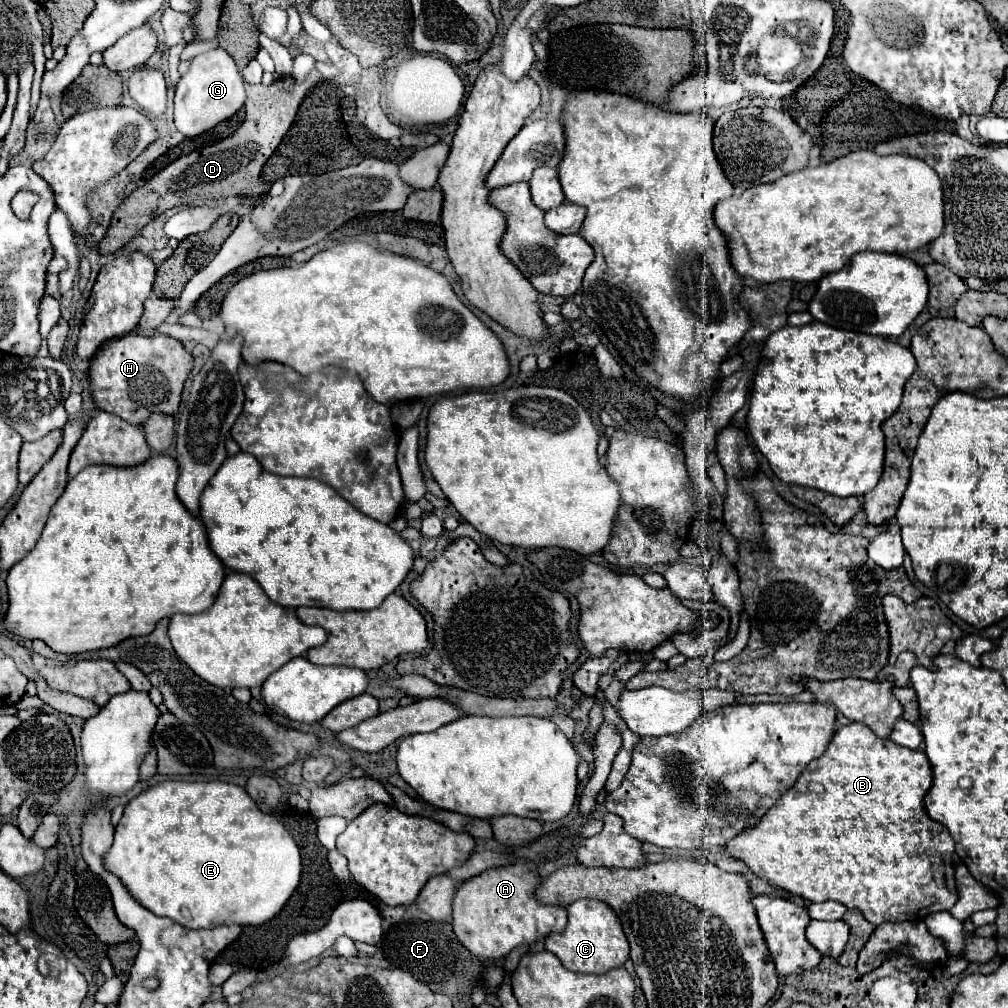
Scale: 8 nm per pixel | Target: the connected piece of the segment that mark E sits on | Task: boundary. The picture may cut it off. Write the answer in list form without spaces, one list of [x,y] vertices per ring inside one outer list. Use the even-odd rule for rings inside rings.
[[[165,780],[159,782],[157,786],[149,788],[149,790],[143,790],[139,796],[135,796],[125,806],[125,814],[119,820],[119,824],[115,826],[113,846],[109,848],[109,852],[105,852],[103,864],[111,874],[115,874],[121,880],[121,884],[127,888],[127,892],[141,906],[145,906],[147,910],[151,910],[157,916],[167,916],[167,918],[179,922],[185,928],[213,928],[213,926],[219,926],[219,924],[239,924],[239,926],[265,924],[283,908],[283,904],[295,892],[295,888],[299,884],[299,876],[301,876],[301,854],[299,854],[299,848],[297,848],[295,840],[285,830],[285,826],[275,816],[263,814],[241,786],[227,784],[227,782],[222,781]]]

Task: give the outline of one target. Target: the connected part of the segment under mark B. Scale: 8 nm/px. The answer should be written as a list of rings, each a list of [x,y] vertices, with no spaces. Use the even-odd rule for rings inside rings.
[[[851,722],[847,726],[841,726],[835,730],[827,750],[823,756],[819,756],[817,760],[813,760],[811,764],[805,766],[805,772],[801,772],[801,776],[797,778],[797,782],[777,800],[777,804],[773,804],[773,808],[769,808],[769,812],[765,812],[763,820],[757,822],[757,826],[749,826],[745,828],[745,832],[737,834],[735,838],[731,838],[725,844],[725,850],[737,858],[743,860],[751,872],[759,878],[767,878],[771,884],[803,896],[811,902],[825,902],[825,900],[837,900],[841,904],[845,904],[847,908],[859,908],[865,918],[871,924],[883,924],[883,922],[917,922],[923,920],[927,914],[937,912],[937,910],[951,910],[953,904],[957,902],[957,886],[955,886],[955,872],[953,872],[953,864],[951,864],[951,854],[955,850],[955,842],[951,838],[951,834],[947,832],[945,826],[941,826],[939,822],[931,820],[923,808],[923,798],[929,792],[933,782],[933,772],[929,766],[927,756],[921,750],[907,750],[899,744],[895,744],[893,740],[881,740],[877,738],[869,728],[865,728],[863,724]]]

